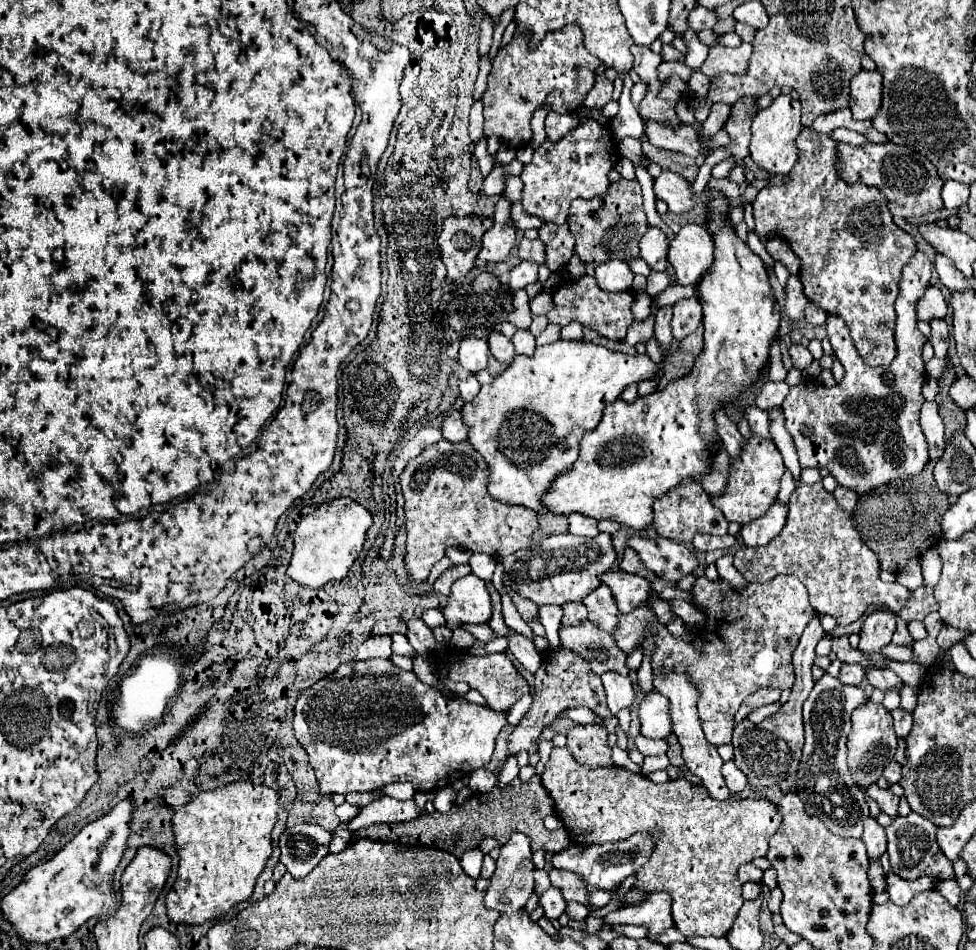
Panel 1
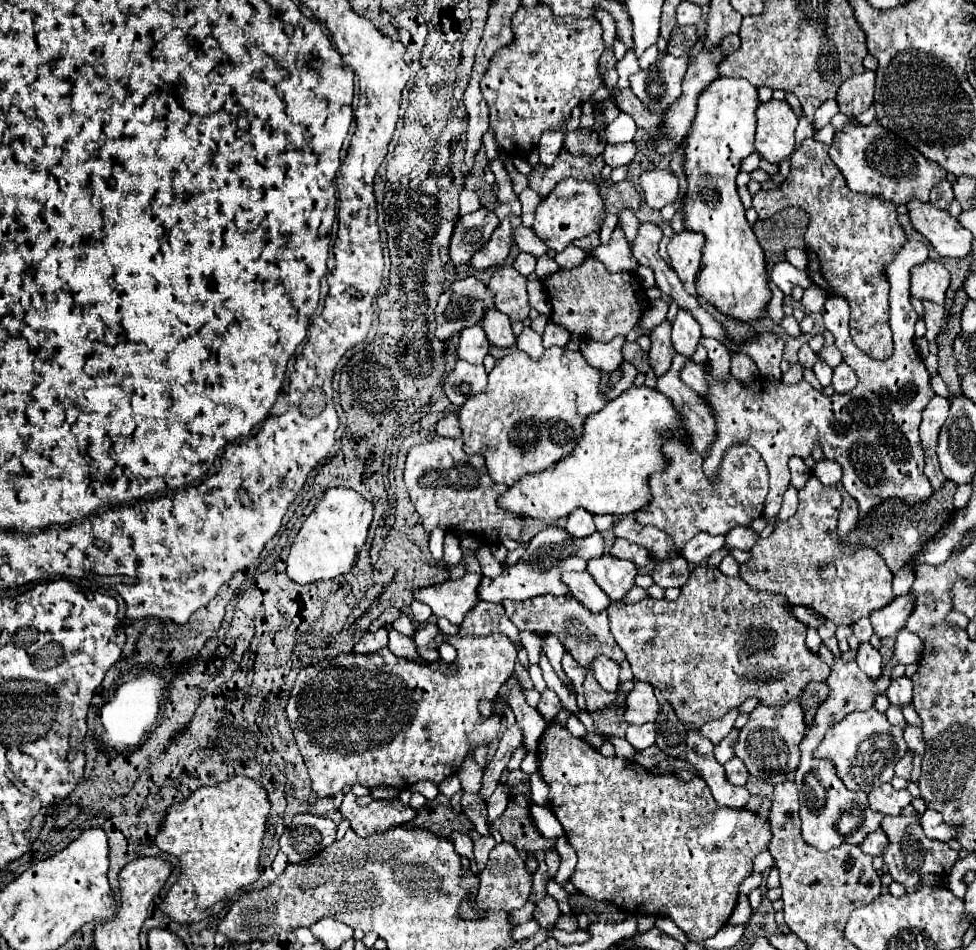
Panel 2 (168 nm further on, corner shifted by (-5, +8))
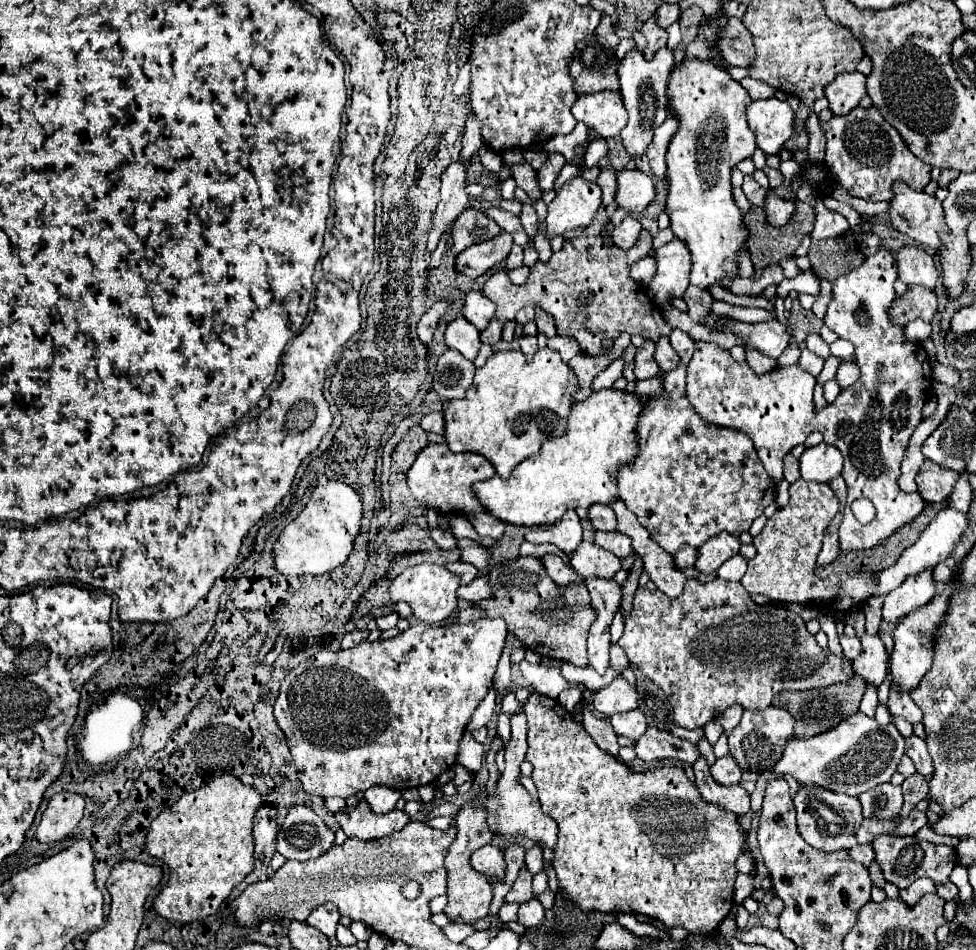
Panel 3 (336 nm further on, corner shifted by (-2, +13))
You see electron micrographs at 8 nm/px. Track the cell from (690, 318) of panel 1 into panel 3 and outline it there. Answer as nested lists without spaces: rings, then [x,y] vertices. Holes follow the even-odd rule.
[[[673,328],[669,340],[681,358],[681,364],[675,372],[665,374],[665,394],[659,398],[647,398],[645,402],[645,410],[637,424],[639,454],[633,464],[627,464],[619,472],[619,498],[637,516],[639,524],[649,530],[651,538],[655,538],[663,550],[675,554],[681,544],[699,548],[699,544],[705,544],[723,530],[735,536],[747,532],[753,520],[775,500],[775,484],[771,484],[757,450],[745,432],[715,428],[711,424],[703,424],[703,420],[695,416],[695,410],[687,404],[685,396],[685,372],[693,356],[695,340],[681,328]]]

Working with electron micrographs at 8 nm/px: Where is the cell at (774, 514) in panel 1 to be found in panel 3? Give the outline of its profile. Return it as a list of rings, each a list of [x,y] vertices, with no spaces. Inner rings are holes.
[[[719,532],[719,536],[713,536],[699,548],[699,558],[695,562],[695,568],[699,572],[715,572],[725,560],[735,556],[739,552],[739,538],[727,532]]]

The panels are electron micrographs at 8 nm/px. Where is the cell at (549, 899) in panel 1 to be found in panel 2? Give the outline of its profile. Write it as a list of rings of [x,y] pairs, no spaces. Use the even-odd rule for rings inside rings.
[[[546,895],[542,901],[538,901],[538,903],[536,903],[536,909],[534,909],[534,919],[538,921],[538,925],[540,925],[542,929],[546,929],[546,927],[554,925],[558,917],[560,917],[558,903],[556,903],[550,895]]]

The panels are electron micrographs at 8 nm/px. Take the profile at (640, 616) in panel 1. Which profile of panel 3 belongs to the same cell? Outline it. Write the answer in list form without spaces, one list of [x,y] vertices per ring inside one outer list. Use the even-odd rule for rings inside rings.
[[[689,578],[687,584],[685,584],[685,590],[679,598],[669,598],[665,596],[663,592],[655,590],[647,590],[647,588],[637,588],[635,592],[635,600],[633,600],[633,608],[629,612],[629,616],[625,618],[625,632],[623,636],[619,638],[619,646],[625,648],[625,654],[627,654],[627,660],[633,668],[637,668],[641,674],[645,674],[651,682],[655,682],[667,696],[669,704],[673,706],[673,716],[675,716],[675,724],[677,726],[683,726],[683,728],[701,728],[705,726],[709,720],[717,718],[725,708],[729,708],[731,704],[741,704],[743,708],[767,708],[771,706],[773,698],[783,692],[783,690],[813,690],[813,688],[823,688],[823,686],[829,686],[829,684],[835,684],[835,682],[843,682],[843,680],[849,680],[855,676],[853,668],[851,668],[851,662],[849,660],[841,660],[837,656],[833,656],[829,650],[823,650],[813,634],[809,634],[809,630],[805,628],[805,622],[801,620],[801,616],[797,614],[791,614],[789,610],[783,610],[783,608],[773,608],[773,606],[759,606],[751,600],[751,596],[747,594],[747,590],[741,586],[741,582],[725,582],[723,578],[715,578],[707,584],[701,584],[697,582],[697,578]]]

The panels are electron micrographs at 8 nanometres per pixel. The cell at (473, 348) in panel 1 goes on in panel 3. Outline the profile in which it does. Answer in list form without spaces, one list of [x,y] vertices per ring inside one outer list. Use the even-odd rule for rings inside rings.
[[[457,316],[449,322],[445,332],[445,342],[449,348],[461,352],[467,360],[475,360],[477,352],[481,348],[481,334],[479,330],[463,316]]]

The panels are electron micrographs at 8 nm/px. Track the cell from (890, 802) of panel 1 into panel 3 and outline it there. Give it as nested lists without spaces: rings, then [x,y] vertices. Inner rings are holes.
[[[879,784],[879,786],[863,792],[859,796],[859,800],[863,804],[865,818],[879,816],[879,818],[889,820],[889,818],[897,816],[903,806],[901,786],[893,786],[893,784]]]

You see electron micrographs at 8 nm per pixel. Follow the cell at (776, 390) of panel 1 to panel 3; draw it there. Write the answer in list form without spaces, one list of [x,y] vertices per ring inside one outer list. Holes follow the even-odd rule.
[[[805,348],[805,350],[801,352],[799,366],[817,378],[817,376],[821,374],[821,370],[823,370],[823,360],[821,360],[819,356],[815,356],[811,350],[807,350],[807,348]]]

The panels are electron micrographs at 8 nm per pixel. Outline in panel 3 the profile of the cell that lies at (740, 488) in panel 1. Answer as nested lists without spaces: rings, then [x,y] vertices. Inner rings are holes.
[[[885,238],[883,246],[875,254],[867,256],[863,264],[833,282],[833,298],[825,312],[825,324],[839,338],[849,340],[855,346],[855,364],[861,370],[861,378],[853,386],[841,390],[837,400],[825,408],[815,408],[815,380],[797,364],[757,376],[751,372],[747,362],[735,362],[731,354],[717,344],[695,342],[695,354],[687,366],[689,404],[707,424],[747,432],[775,484],[783,480],[783,456],[797,444],[803,444],[813,430],[819,430],[825,442],[843,454],[843,480],[849,490],[843,512],[845,516],[839,526],[839,546],[843,552],[873,548],[897,528],[919,516],[925,508],[925,500],[919,492],[903,492],[897,484],[905,450],[911,434],[923,420],[921,408],[931,390],[927,352],[917,342],[907,340],[905,326],[893,324],[889,314],[889,308],[897,298],[893,288],[899,276],[895,254],[903,246],[905,244],[897,238]],[[857,308],[865,308],[871,316],[871,324],[867,328],[857,324]],[[857,498],[869,498],[873,502],[877,508],[873,522],[859,524],[853,516],[851,502]]]

